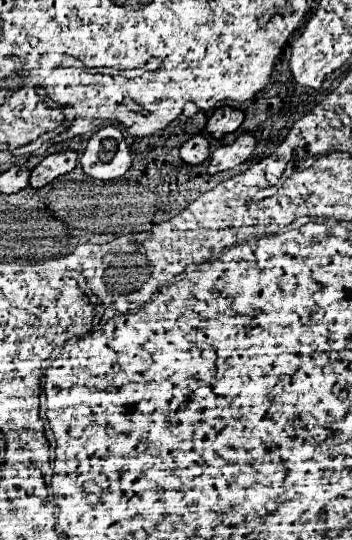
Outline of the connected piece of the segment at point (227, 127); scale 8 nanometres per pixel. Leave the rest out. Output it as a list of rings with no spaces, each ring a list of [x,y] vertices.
[[[219,107],[215,109],[215,113],[209,117],[207,121],[207,131],[215,137],[221,139],[225,133],[233,133],[235,129],[239,129],[239,125],[243,123],[243,111],[233,109],[233,107]]]

